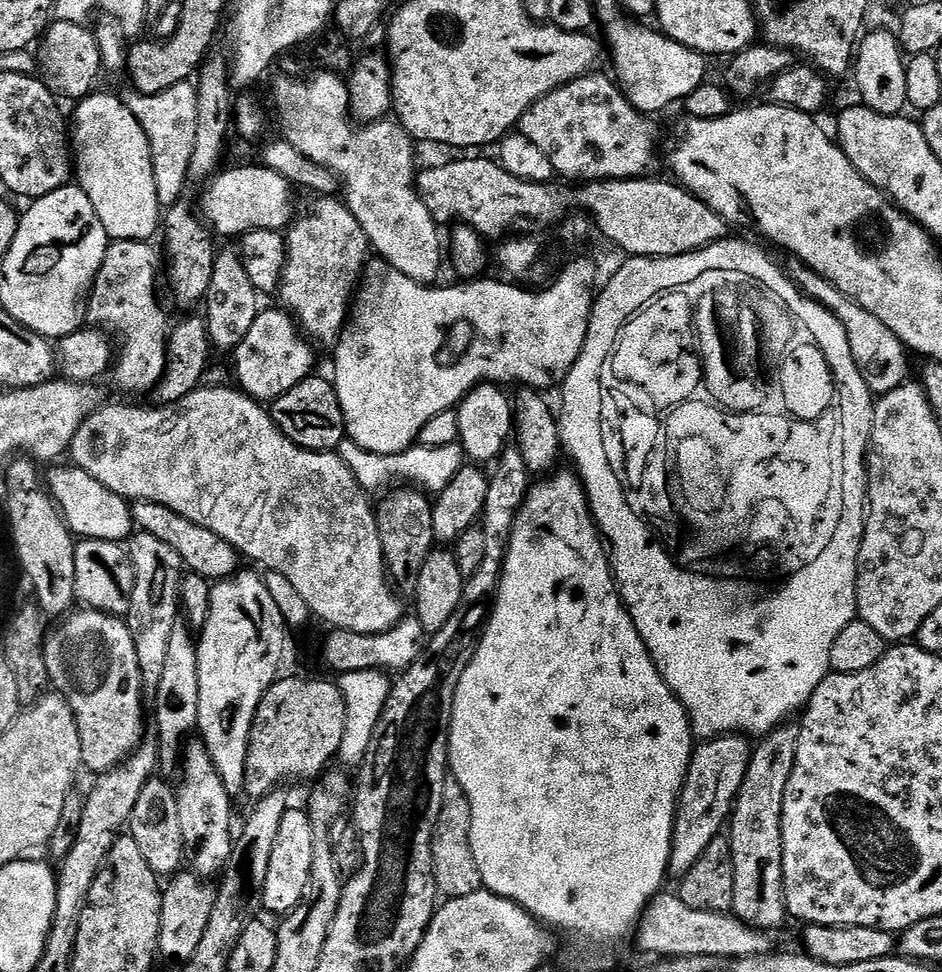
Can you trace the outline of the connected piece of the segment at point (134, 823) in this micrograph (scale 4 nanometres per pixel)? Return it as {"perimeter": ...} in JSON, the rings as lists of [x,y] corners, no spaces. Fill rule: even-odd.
{"perimeter":[[[153,778],[142,786],[142,794],[138,794],[138,802],[134,806],[134,814],[129,818],[126,828],[138,842],[138,850],[142,850],[142,858],[154,870],[157,878],[171,878],[185,867],[185,853],[178,814],[177,789],[161,778]]]}

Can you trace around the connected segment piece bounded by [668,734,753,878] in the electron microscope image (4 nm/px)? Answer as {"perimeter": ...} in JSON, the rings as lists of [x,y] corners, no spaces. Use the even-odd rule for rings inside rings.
{"perimeter":[[[744,734],[717,736],[714,740],[705,740],[695,745],[692,761],[684,779],[684,788],[680,791],[680,798],[676,806],[676,821],[672,831],[672,845],[668,859],[668,870],[673,877],[679,878],[686,875],[694,866],[694,862],[704,853],[704,848],[721,835],[720,827],[723,824],[725,827],[726,821],[731,817],[736,795],[739,794],[742,782],[746,778],[748,763],[752,760],[752,749],[753,745],[750,743],[749,737]]]}

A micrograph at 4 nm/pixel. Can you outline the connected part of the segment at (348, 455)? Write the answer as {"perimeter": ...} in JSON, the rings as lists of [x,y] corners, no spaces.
{"perimeter":[[[345,438],[336,452],[346,462],[347,468],[354,474],[360,487],[368,492],[401,482],[420,487],[432,494],[439,494],[449,484],[454,474],[463,468],[466,458],[459,443],[434,448],[416,444],[396,455],[380,455],[362,450],[354,441]]]}

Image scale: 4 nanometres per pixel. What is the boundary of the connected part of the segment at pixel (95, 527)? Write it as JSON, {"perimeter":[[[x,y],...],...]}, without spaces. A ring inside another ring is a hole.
{"perimeter":[[[52,466],[49,472],[46,472],[46,487],[52,497],[56,502],[56,507],[60,509],[60,515],[64,517],[65,524],[68,525],[68,531],[72,533],[73,537],[83,538],[85,540],[115,540],[117,542],[124,542],[133,535],[134,525],[132,521],[132,509],[130,507],[129,501],[125,500],[123,496],[114,494],[106,486],[102,486],[102,482],[98,482],[98,478],[90,478],[90,474],[86,474],[86,470],[77,468],[75,466],[67,466],[68,468],[54,468],[58,466]]]}

